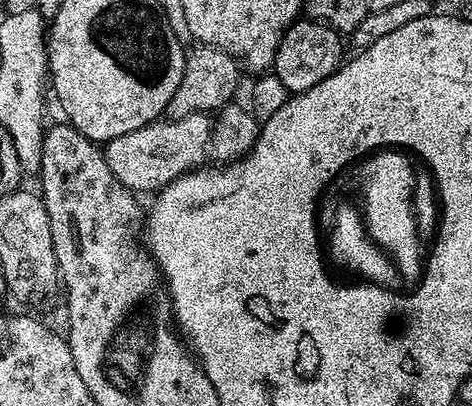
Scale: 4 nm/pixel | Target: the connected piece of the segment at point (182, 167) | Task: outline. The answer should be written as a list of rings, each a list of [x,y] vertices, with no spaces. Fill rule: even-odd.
[[[207,114],[156,120],[150,126],[137,128],[137,132],[125,132],[125,136],[109,140],[102,147],[102,152],[109,164],[109,172],[113,172],[116,180],[128,190],[158,192],[181,175],[204,165],[209,154],[212,129],[213,122]]]

